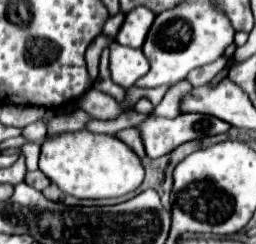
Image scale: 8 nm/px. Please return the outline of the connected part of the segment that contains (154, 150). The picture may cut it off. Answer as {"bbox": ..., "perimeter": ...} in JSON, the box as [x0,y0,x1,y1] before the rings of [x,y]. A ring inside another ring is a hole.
{"bbox":[138,114,230,158],"perimeter":[[[180,114],[172,120],[148,118],[138,128],[142,132],[146,154],[150,158],[160,158],[188,140],[228,132],[230,124],[206,114]]]}

